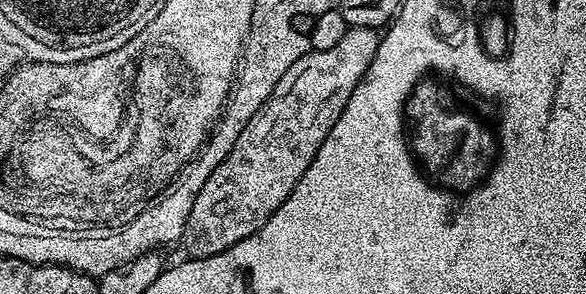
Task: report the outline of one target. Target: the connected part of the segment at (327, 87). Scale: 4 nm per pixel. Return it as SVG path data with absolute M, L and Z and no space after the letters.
M349 26L346 36L342 36L339 44L325 50L310 49L308 53L291 64L289 70L270 92L266 104L258 108L258 112L250 120L246 128L242 128L242 136L238 136L238 144L230 148L230 152L210 172L206 184L202 184L202 192L194 200L194 208L190 208L190 220L186 220L182 247L188 258L209 258L218 252L226 252L238 240L246 240L294 192L294 184L302 180L302 172L310 168L310 160L318 156L318 148L322 148L322 140L330 136L330 128L342 116L342 108L346 108L346 100L350 100L350 92L358 88L366 68L374 60L374 52L378 52L381 35L371 26Z

